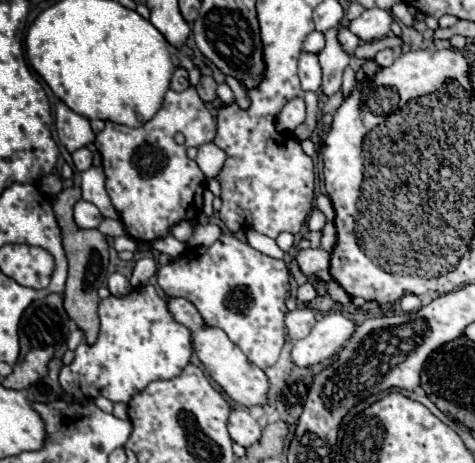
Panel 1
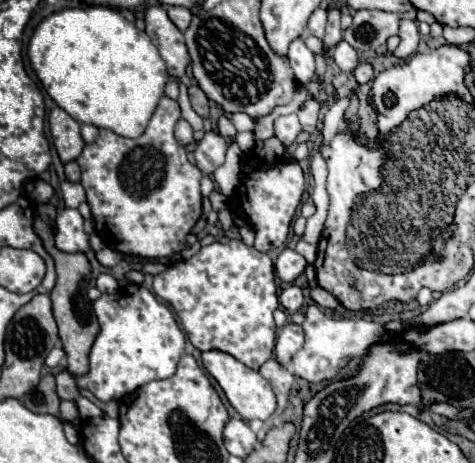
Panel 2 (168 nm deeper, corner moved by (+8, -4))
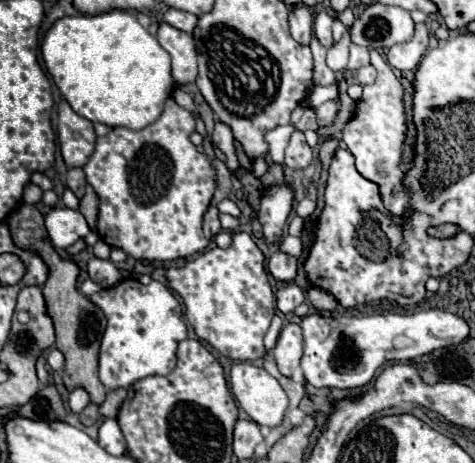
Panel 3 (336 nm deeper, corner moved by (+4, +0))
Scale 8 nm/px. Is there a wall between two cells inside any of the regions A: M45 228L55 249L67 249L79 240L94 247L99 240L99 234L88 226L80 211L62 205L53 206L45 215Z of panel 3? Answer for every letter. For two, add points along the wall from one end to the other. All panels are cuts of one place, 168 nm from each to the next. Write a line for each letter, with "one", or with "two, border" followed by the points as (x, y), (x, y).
A: one

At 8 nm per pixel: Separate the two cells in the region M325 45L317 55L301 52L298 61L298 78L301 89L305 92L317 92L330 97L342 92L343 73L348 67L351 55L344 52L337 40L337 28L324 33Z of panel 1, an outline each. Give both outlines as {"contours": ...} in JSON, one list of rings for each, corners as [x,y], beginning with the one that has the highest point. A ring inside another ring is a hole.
{"contours":[[[[337,28],[328,30],[324,33],[324,36],[324,48],[317,56],[323,73],[321,80],[322,94],[330,97],[338,92],[343,93],[343,73],[344,69],[348,67],[351,55],[341,48],[341,44],[337,40]]],[[[301,52],[298,61],[298,78],[300,79],[301,89],[305,92],[317,92],[321,87],[323,73],[317,55],[309,52]]]]}

